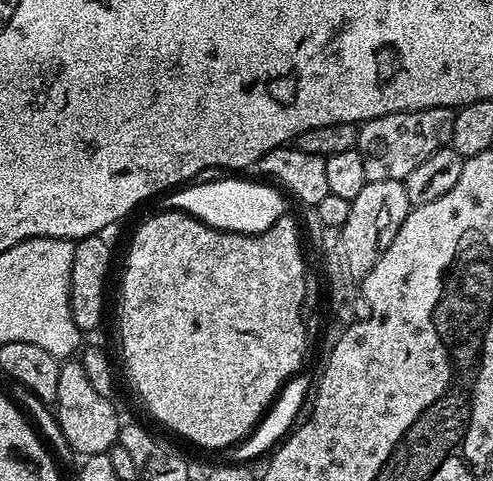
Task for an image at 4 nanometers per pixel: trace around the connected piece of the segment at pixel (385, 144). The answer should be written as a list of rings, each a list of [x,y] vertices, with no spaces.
[[[425,107],[419,111],[393,111],[384,117],[367,119],[358,128],[357,150],[360,157],[364,157],[364,177],[368,183],[372,181],[396,181],[406,180],[408,173],[416,169],[416,165],[428,161],[436,149],[450,146],[452,137],[452,121],[454,120],[455,108],[452,107]]]

